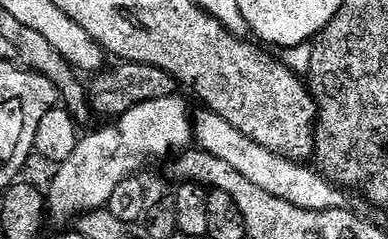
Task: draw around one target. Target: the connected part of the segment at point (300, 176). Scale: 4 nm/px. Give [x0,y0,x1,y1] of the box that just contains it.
[192,110,347,210]

